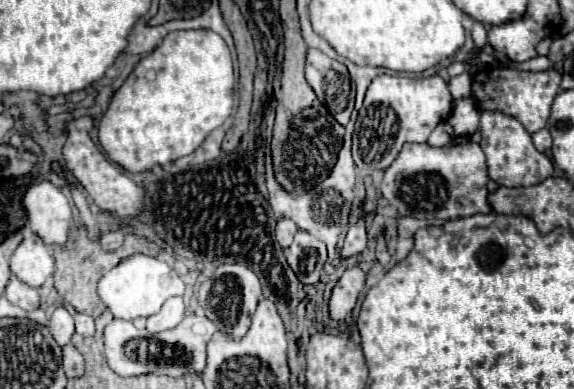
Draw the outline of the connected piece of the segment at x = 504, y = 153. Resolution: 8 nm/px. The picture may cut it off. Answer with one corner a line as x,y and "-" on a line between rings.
482,111
480,133
482,133
480,147
486,155
488,177
492,181
496,181
498,185
530,187
530,185
542,183
544,179
548,179
552,175
552,171
554,171
552,161
534,147
530,133
522,127
522,123
516,117
504,115
502,111

